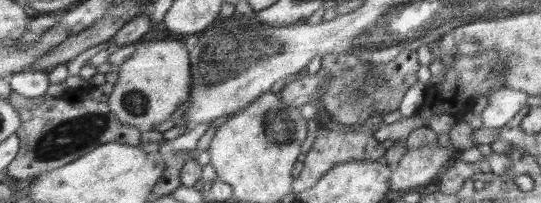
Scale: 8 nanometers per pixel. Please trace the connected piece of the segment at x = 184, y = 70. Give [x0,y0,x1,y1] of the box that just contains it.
[108,38,192,132]

